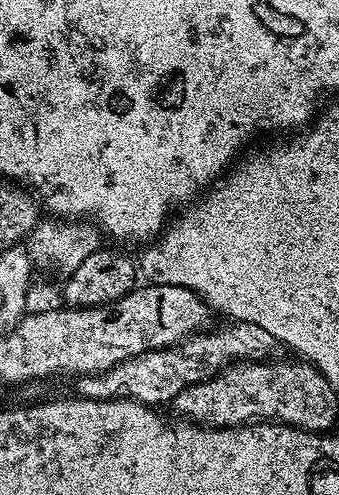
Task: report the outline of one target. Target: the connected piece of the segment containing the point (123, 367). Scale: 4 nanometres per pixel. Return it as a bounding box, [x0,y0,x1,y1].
[77,322,279,406]

